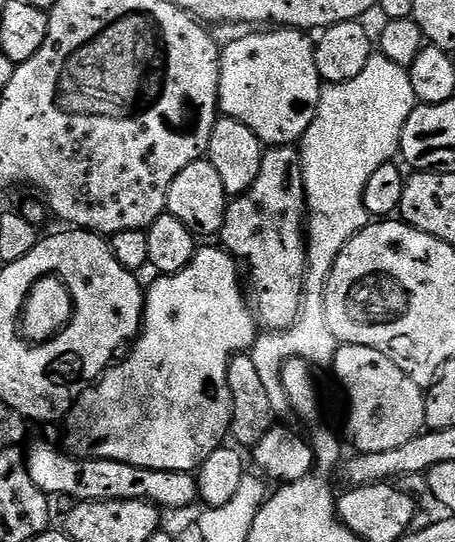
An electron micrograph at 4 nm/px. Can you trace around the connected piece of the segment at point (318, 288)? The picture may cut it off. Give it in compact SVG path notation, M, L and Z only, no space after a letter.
M380 52L371 54L364 72L356 80L331 82L320 96L316 116L300 143L302 179L308 211L308 245L302 303L294 323L287 330L259 333L248 353L268 392L275 415L291 413L288 392L282 383L282 369L288 360L299 358L315 368L333 367L340 343L332 336L326 311L326 281L338 253L368 225L364 208L364 184L372 172L399 153L402 129L416 105L410 71L394 64Z

